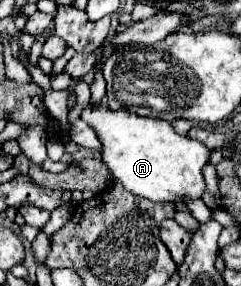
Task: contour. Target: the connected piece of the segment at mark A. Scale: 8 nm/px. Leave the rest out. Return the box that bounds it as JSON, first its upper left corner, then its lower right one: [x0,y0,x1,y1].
[82,105,210,203]

